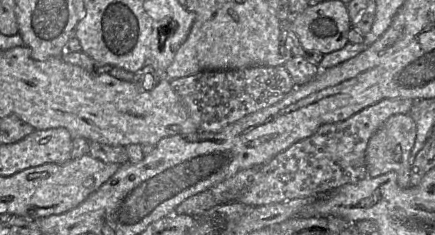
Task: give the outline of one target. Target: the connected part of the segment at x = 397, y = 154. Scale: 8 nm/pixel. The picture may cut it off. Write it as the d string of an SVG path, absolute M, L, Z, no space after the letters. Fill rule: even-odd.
M397 114L389 117L368 142L365 153L366 176L375 178L394 171L398 174L399 186L402 188L410 187L412 150L416 136L417 126L409 114Z

